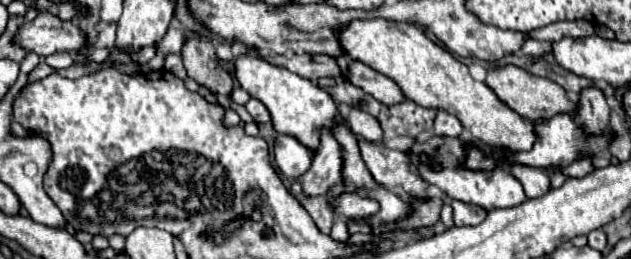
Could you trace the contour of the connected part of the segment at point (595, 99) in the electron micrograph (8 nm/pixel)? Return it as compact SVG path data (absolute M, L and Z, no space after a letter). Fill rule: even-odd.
M596 86L582 90L580 100L578 100L578 116L576 116L576 124L592 136L604 134L608 128L608 114L610 108L606 104L604 92Z

